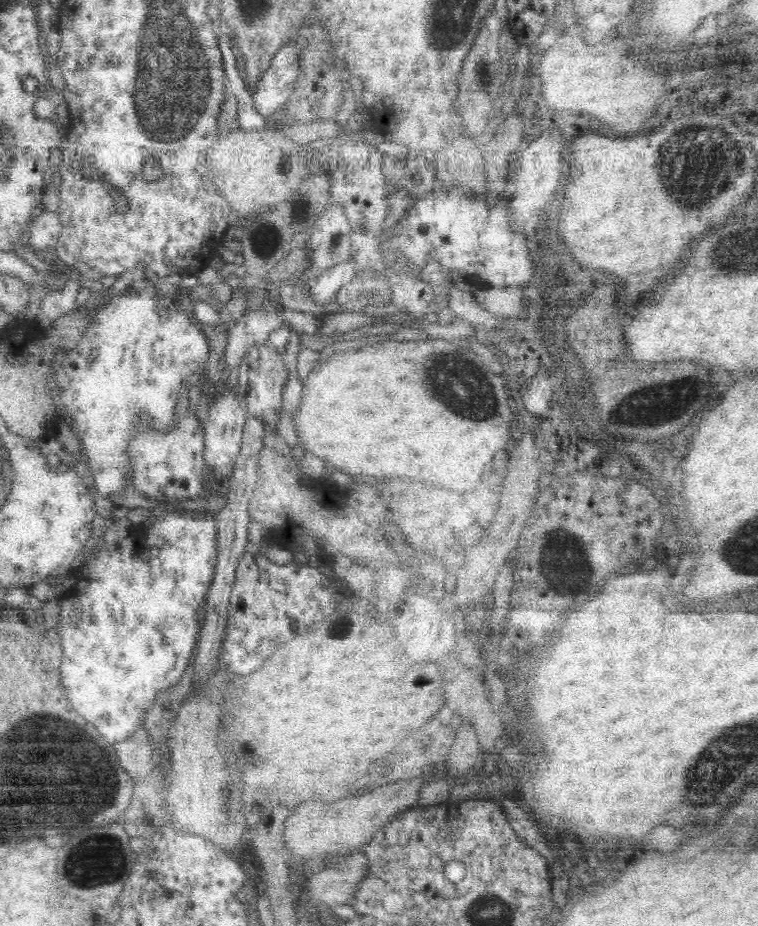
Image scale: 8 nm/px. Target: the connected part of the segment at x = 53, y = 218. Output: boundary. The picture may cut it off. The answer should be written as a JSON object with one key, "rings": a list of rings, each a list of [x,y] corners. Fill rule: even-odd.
{"rings":[[[44,209],[28,230],[30,232],[29,245],[34,250],[54,251],[61,234],[60,216]]]}

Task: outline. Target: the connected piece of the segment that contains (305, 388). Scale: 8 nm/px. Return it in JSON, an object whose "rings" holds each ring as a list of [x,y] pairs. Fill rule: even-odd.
{"rings":[[[409,336],[390,338],[389,340],[368,345],[363,343],[358,348],[349,350],[339,349],[337,354],[330,357],[323,364],[316,364],[308,373],[306,382],[302,385],[302,395],[298,410],[292,416],[294,430],[298,438],[298,445],[305,452],[310,452],[332,466],[335,466],[337,475],[374,476],[374,478],[390,478],[390,476],[400,476],[400,478],[416,478],[428,484],[444,488],[456,488],[462,482],[472,482],[478,480],[482,474],[482,468],[493,460],[494,454],[498,450],[503,450],[512,446],[515,438],[514,422],[516,422],[516,411],[513,403],[506,400],[506,390],[504,390],[504,380],[496,372],[490,372],[490,367],[484,364],[470,348],[458,346],[458,344],[436,344],[436,340],[416,340],[414,342]]]}

